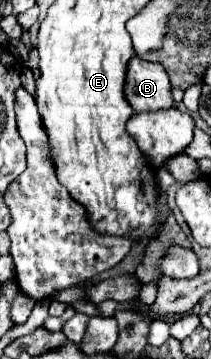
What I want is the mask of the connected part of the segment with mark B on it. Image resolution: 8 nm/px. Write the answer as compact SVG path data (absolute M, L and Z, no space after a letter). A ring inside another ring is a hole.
M137 56L129 62L125 96L137 114L175 106L165 68L159 62L147 62Z

